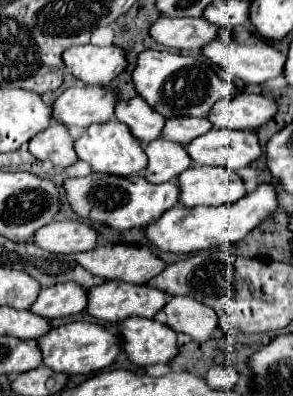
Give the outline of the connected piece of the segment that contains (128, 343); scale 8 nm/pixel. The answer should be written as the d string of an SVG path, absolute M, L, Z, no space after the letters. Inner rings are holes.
M131 316L119 322L121 348L137 366L169 362L177 354L177 332L159 320Z

